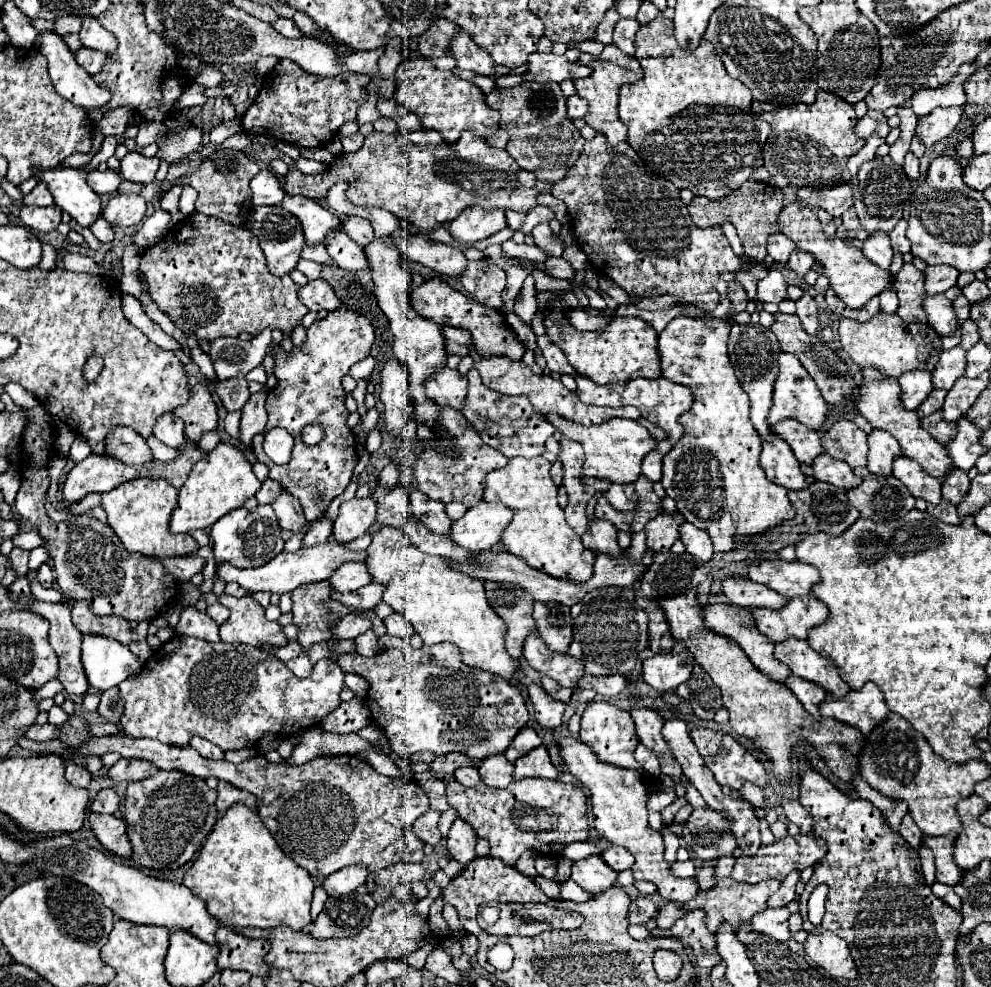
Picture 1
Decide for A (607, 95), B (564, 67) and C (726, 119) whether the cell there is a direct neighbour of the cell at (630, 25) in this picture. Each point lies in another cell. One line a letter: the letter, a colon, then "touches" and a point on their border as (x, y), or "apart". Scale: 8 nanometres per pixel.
A: touches (622, 50)
B: apart
C: touches (634, 39)

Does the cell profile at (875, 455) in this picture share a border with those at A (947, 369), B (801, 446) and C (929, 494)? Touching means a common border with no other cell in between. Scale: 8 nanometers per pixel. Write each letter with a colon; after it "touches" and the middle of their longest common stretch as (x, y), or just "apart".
A: apart
B: apart
C: touches (892, 462)

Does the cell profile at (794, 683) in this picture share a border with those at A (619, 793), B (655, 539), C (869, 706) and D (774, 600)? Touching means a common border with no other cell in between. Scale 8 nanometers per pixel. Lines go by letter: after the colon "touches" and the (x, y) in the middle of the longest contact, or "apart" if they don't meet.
A: apart
B: apart
C: touches (818, 705)
D: apart

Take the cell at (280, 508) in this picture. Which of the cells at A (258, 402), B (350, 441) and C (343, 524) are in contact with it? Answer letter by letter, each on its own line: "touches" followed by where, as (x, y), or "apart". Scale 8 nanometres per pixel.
A: apart
B: touches (298, 500)
C: apart

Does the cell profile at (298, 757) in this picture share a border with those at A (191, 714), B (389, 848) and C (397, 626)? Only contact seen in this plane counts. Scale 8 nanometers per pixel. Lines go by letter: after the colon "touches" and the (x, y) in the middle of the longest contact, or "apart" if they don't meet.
A: touches (307, 728)
B: touches (320, 756)
C: apart

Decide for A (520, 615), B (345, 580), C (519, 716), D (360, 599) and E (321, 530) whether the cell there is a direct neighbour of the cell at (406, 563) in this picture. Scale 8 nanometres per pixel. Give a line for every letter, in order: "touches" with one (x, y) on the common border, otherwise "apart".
A: touches (504, 633)
B: touches (367, 571)
C: touches (467, 664)
D: touches (383, 587)
E: apart

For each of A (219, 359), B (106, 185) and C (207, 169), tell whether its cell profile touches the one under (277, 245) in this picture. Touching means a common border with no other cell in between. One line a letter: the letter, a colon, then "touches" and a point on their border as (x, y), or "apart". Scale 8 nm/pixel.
A: apart
B: apart
C: touches (248, 215)

